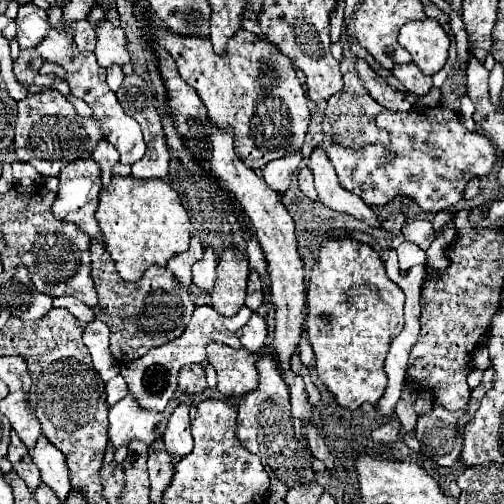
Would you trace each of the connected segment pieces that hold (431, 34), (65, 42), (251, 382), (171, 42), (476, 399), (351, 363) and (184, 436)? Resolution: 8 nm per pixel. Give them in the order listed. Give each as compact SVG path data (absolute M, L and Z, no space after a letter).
M434 19L406 23L400 29L398 43L412 55L412 63L416 63L424 75L434 75L446 65L450 37Z
M50 29L50 35L36 49L44 61L58 63L66 69L66 73L68 73L66 81L70 85L70 93L74 97L82 99L84 103L88 103L88 107L94 111L94 119L100 123L100 129L104 131L104 139L108 139L120 151L120 163L132 165L138 159L142 159L146 145L142 139L140 125L132 117L128 117L124 113L124 109L120 107L116 95L110 91L110 87L106 83L106 69L96 63L94 53L76 51L76 47L72 45L72 35L70 33L58 33L56 29Z
M210 343L208 361L218 375L218 391L226 397L242 397L258 383L256 355L246 349L232 349L224 343Z
M240 29L230 41L226 55L216 55L212 51L212 45L208 39L194 39L194 37L182 37L172 31L160 31L158 43L174 57L176 67L180 71L180 77L198 91L202 97L210 121L220 129L234 129L234 153L240 161L244 161L250 169L262 169L266 163L280 159L284 155L290 155L292 151L300 151L308 123L310 123L310 111L308 111L308 99L306 93L296 77L296 71L292 67L292 61L276 51L272 45L256 37L254 33Z
M492 367L484 371L482 375L482 381L476 389L472 389L472 395L470 395L470 401L466 405L466 409L462 411L448 411L440 405L432 407L426 415L418 417L418 425L416 425L416 439L420 441L422 445L422 455L428 457L430 461L442 465L442 467L452 467L458 459L460 459L460 451L462 451L462 439L464 439L464 427L468 425L468 421L472 419L472 415L476 413L476 407L480 405L480 399L486 395L488 389L492 389L492 383L494 383L494 371Z
M332 239L322 245L318 261L308 281L308 317L306 331L316 355L316 371L320 381L334 393L338 405L358 409L362 403L376 403L384 393L384 359L388 347L404 327L404 293L392 283L384 271L380 255L366 243L354 239Z
M178 405L174 409L174 413L170 415L164 437L162 437L168 453L172 453L176 461L192 451L192 435L190 435L188 413L190 413L188 405Z

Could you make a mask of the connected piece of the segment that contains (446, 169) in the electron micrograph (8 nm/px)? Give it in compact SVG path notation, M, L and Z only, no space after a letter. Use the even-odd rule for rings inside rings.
M412 107L410 111L404 113L390 113L390 111L382 111L376 117L376 125L384 131L388 131L390 135L390 145L382 145L382 143L374 143L374 145L364 145L360 149L352 149L352 147L344 147L340 143L330 143L326 147L326 155L338 175L340 185L350 191L356 193L366 205L370 207L382 207L388 201L396 199L396 197L410 197L420 209L430 211L430 213L438 213L438 211L446 211L452 205L456 205L462 199L462 191L466 187L466 183L474 177L484 177L492 171L494 163L496 163L496 149L492 147L492 141L482 135L482 133L472 133L468 131L458 115L452 109L446 107ZM386 153L394 153L392 163L384 163Z

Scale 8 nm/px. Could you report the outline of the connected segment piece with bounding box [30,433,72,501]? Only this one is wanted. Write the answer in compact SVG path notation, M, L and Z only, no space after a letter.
M42 433L36 445L30 449L30 457L38 465L40 477L46 485L50 485L58 497L64 501L72 489L68 479L68 465L60 449L56 449L52 443L48 443L46 435Z

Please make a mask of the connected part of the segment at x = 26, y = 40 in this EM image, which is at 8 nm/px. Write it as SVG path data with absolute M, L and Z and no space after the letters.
M34 3L20 5L20 11L16 15L16 25L18 25L16 37L18 37L20 49L36 47L44 39L48 29L50 29L46 11L36 7Z

